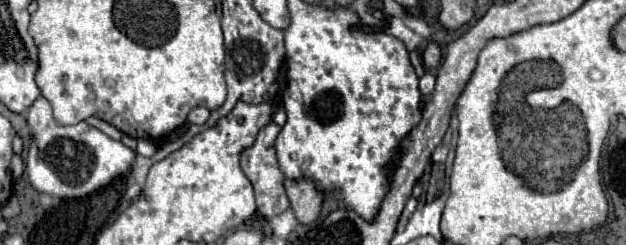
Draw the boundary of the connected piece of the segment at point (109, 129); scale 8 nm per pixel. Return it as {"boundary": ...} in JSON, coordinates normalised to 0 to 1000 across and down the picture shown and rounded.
{"boundary":[[[142,478],[139,486],[139,502],[145,502],[149,518],[155,518],[155,527],[161,527],[161,535],[168,535],[174,559],[181,559],[181,567],[193,567],[193,535],[187,527],[187,518],[181,518],[177,502],[168,502],[168,494],[161,494],[161,486],[155,486],[155,478]]]}

